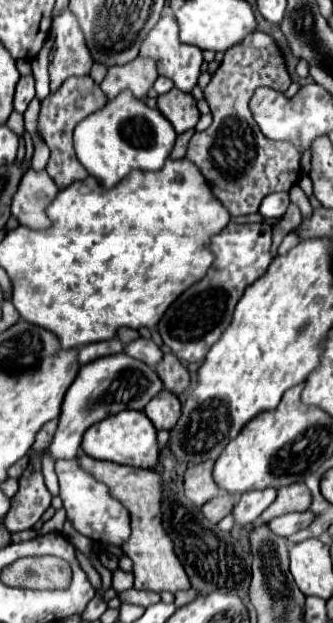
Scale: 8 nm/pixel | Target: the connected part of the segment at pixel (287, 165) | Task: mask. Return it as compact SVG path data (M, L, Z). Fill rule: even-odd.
M254 31L226 51L224 61L204 89L214 121L206 131L196 131L192 135L186 159L200 169L210 185L210 191L230 215L258 213L258 207L266 195L290 191L290 187L294 187L302 175L300 153L296 153L296 149L292 149L288 143L264 137L250 111L250 97L258 87L286 91L290 83L292 81L284 59L272 37Z

